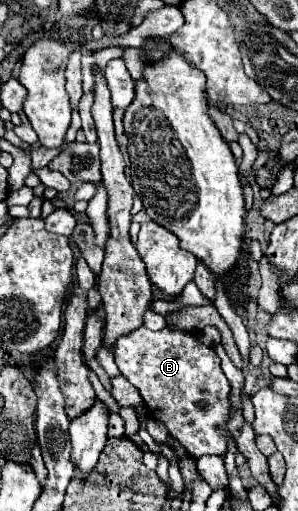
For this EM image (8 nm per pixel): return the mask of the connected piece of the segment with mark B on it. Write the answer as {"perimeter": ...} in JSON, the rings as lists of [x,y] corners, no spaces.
{"perimeter":[[[140,326],[116,340],[116,364],[142,394],[152,418],[160,420],[168,428],[170,436],[174,436],[194,460],[204,454],[226,454],[226,434],[222,432],[222,424],[230,416],[230,382],[220,368],[220,358],[214,348],[202,344],[194,332],[184,332],[170,326],[152,332],[146,326]]]}

